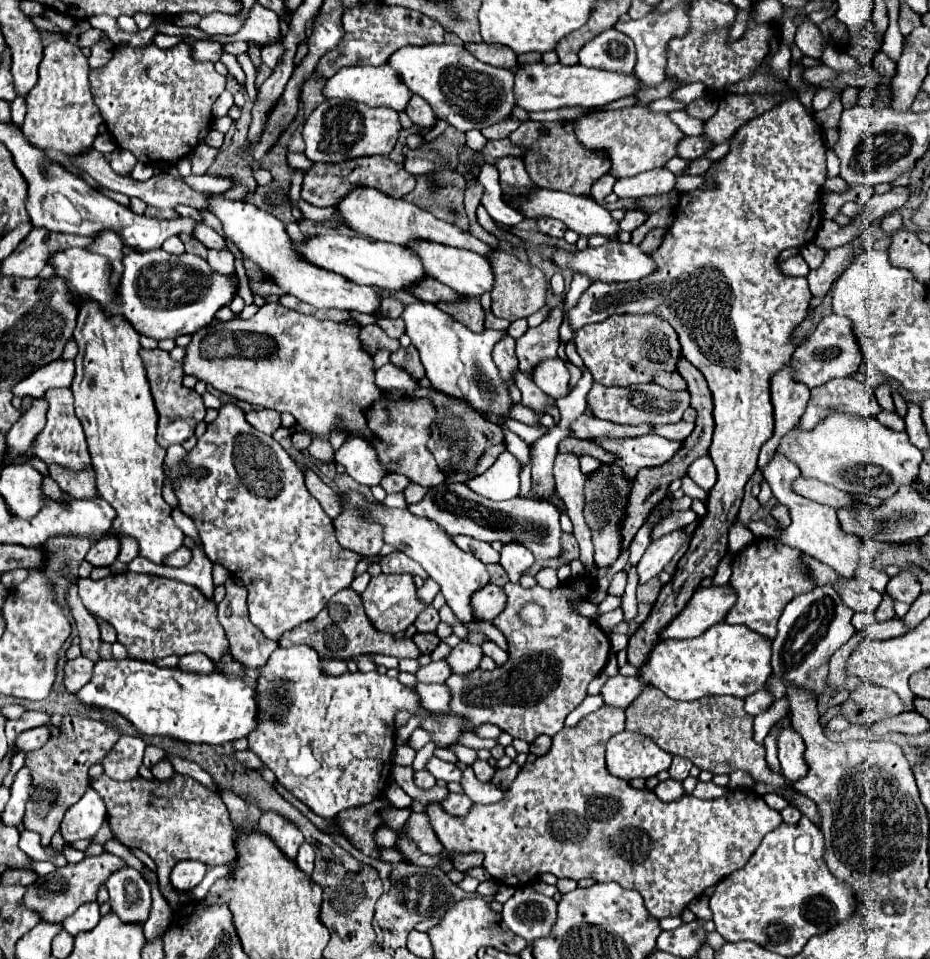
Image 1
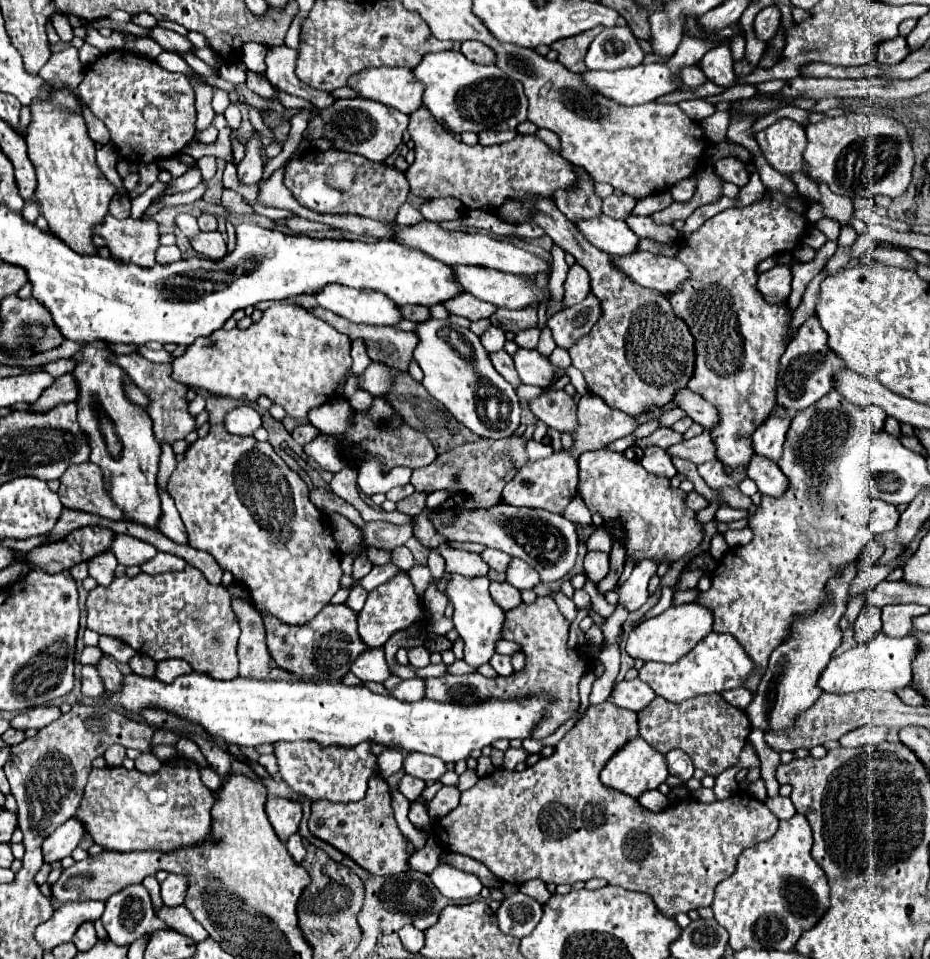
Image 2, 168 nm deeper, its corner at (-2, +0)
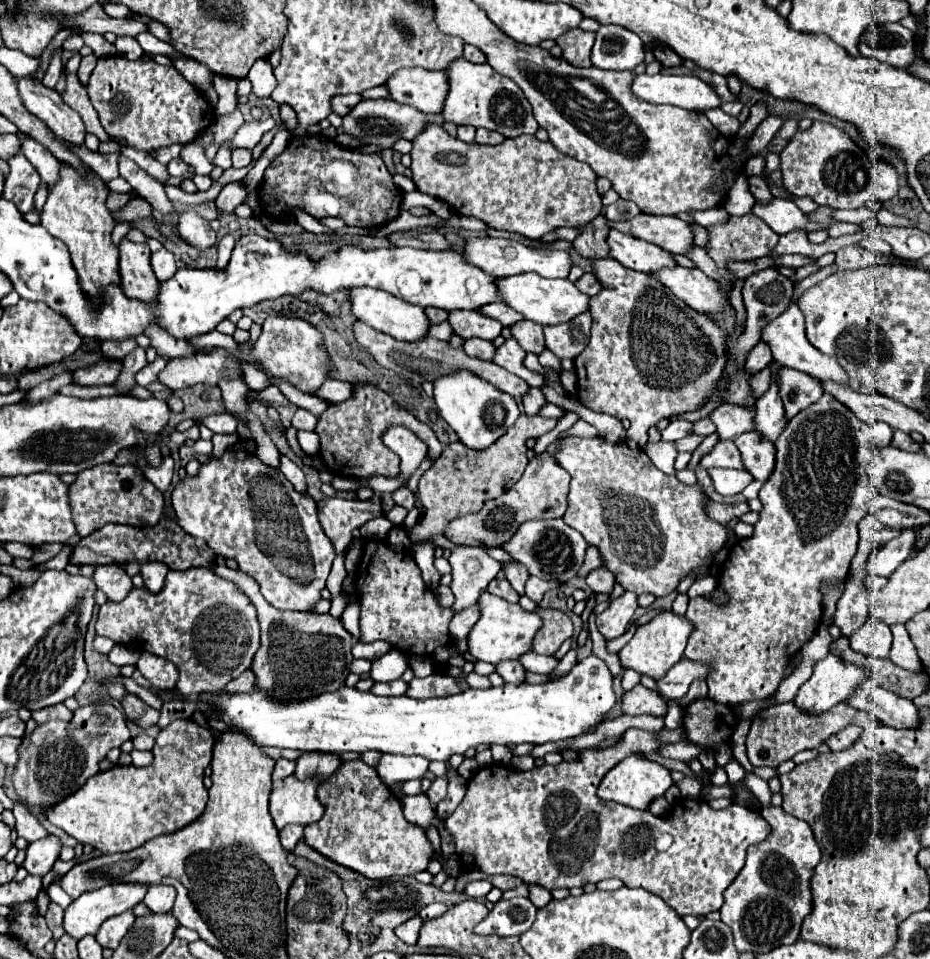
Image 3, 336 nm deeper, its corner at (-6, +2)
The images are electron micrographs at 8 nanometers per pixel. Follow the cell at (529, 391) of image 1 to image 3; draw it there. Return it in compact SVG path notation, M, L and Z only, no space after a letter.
M478 337L468 339L468 341L464 343L464 351L466 351L468 355L480 357L480 359L492 359L494 349L496 349L496 347L494 347L490 341L482 341L482 339L478 339Z

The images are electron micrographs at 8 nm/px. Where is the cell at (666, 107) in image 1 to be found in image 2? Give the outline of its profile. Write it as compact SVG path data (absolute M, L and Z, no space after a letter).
M704 99L680 101L678 105L680 105L680 109L682 109L690 119L694 119L694 121L702 121L702 119L706 119L708 115L712 115L712 113L714 113L714 105L706 103Z

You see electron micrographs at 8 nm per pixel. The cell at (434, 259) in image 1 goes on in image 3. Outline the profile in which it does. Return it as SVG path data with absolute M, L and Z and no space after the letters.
M522 273L498 279L498 289L506 305L540 325L560 325L590 311L590 297L584 295L570 279L544 279L536 273Z

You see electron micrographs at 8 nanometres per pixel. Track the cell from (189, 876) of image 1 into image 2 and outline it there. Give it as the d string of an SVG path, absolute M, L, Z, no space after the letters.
M170 873L170 875L166 877L166 881L160 883L164 905L168 905L168 907L182 905L182 903L184 903L184 897L186 897L186 891L188 891L188 885L190 885L190 883L188 883L188 877L186 877L186 875Z

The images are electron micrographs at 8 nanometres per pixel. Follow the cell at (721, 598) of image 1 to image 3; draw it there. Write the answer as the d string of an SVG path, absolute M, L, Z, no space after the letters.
M660 613L646 625L638 627L634 637L620 649L620 665L624 669L634 669L640 675L648 675L654 681L662 679L670 667L674 667L684 657L684 647L690 637L690 625L684 621L684 617L670 613Z

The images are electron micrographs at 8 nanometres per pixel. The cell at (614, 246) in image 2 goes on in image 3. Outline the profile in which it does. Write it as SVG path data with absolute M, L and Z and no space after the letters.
M614 229L608 235L608 245L610 245L610 257L632 271L656 273L664 267L676 265L674 257L670 253L666 253L664 249L660 249L658 245L638 241L636 237L624 235Z

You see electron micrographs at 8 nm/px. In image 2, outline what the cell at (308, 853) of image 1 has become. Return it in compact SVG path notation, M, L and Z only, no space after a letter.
M294 833L294 835L288 839L286 849L288 849L288 853L294 857L294 861L298 861L298 863L302 863L302 859L306 857L306 847L304 847L304 841L302 841L302 837L300 837L298 833Z

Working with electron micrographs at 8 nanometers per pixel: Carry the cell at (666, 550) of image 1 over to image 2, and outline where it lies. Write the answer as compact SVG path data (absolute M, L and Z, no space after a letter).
M642 559L634 567L634 571L626 579L626 583L622 583L622 587L618 589L620 603L624 603L628 607L628 611L634 611L646 603L648 583L656 575L656 569L658 569L658 563L654 559Z

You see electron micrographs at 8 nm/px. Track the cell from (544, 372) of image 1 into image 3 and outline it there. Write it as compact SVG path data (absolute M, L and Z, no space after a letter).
M514 337L506 339L494 353L492 363L504 367L506 371L518 375L520 379L524 379L530 387L542 387L542 375L530 371L524 367L524 349L518 345L518 341L514 341Z

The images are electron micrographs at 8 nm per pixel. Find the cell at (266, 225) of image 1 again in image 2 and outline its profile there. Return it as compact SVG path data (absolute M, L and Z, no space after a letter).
M332 283L314 293L314 299L320 307L334 311L354 323L390 327L402 319L398 305L386 299L386 295L382 295L380 291L360 291Z

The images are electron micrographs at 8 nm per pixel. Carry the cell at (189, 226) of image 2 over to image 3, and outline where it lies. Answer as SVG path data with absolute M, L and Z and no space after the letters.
M122 153L118 155L118 169L120 169L120 177L124 177L132 189L144 197L156 211L170 215L172 213L172 203L164 201L164 185L158 183L156 179L152 179L146 171L142 171L132 159L124 157Z

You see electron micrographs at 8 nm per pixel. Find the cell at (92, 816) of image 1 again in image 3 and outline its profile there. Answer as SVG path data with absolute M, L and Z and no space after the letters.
M48 835L46 839L40 839L36 843L30 843L26 849L26 859L24 859L22 867L28 871L28 875L44 877L52 869L54 861L58 859L60 849L62 849L60 839L52 837L52 835Z

